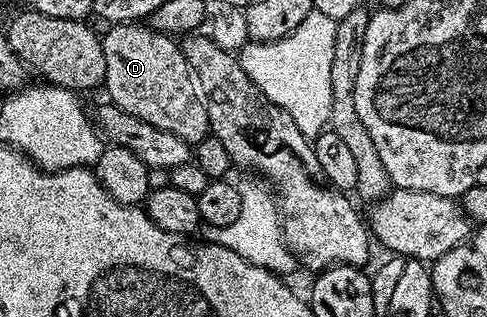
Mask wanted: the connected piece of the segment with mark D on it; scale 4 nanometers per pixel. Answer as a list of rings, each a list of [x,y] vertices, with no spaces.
[[[141,22],[114,24],[109,33],[101,36],[103,58],[107,62],[107,74],[103,85],[109,91],[108,99],[118,104],[124,112],[135,118],[143,118],[143,122],[151,122],[159,130],[167,130],[179,138],[183,138],[191,146],[198,144],[204,136],[210,135],[207,106],[197,89],[197,82],[191,74],[191,66],[187,66],[187,58],[181,53],[180,43],[164,32],[156,32],[154,28]]]

